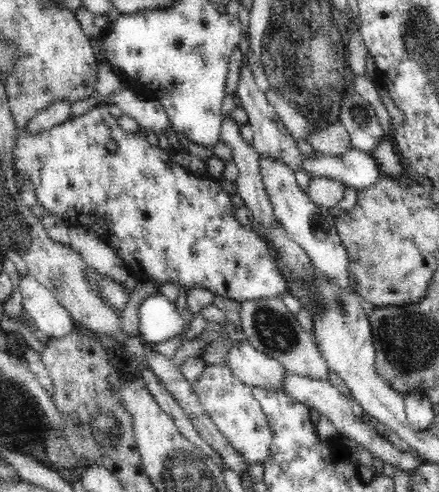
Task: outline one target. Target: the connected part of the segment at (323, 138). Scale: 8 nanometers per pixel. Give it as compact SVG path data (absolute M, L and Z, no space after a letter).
M338 120L325 128L315 129L308 143L324 156L338 156L353 148L348 130Z

